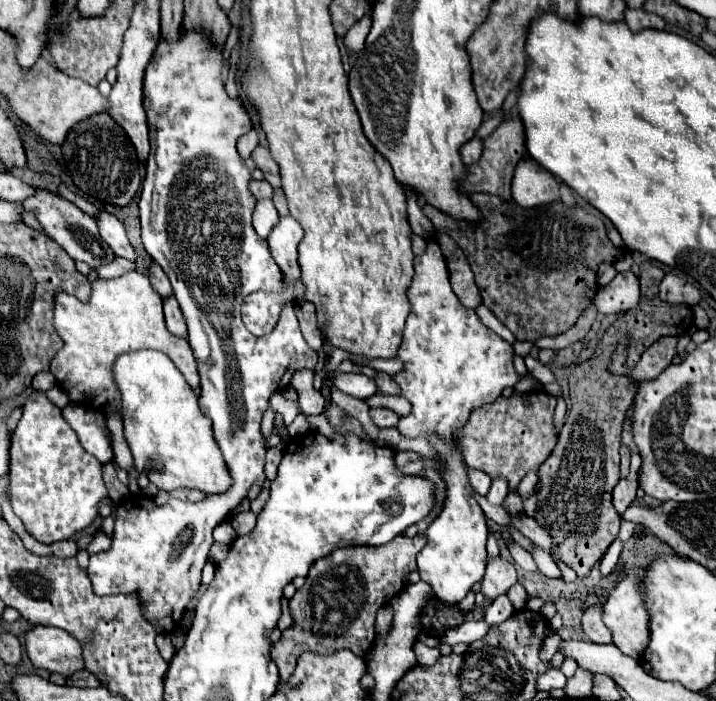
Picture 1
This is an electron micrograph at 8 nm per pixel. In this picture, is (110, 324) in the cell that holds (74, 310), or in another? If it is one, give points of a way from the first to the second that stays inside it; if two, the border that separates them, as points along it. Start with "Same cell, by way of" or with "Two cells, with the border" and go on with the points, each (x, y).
Same cell, by way of (96, 316)

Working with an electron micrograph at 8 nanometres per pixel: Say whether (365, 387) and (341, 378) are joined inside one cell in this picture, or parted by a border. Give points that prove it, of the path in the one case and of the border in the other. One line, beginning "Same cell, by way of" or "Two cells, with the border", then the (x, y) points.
Same cell, by way of (353, 387)

